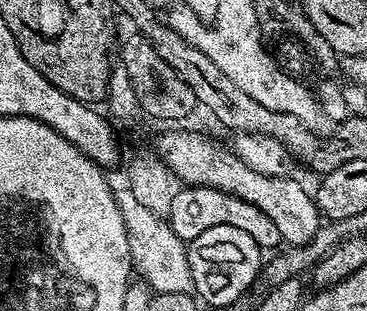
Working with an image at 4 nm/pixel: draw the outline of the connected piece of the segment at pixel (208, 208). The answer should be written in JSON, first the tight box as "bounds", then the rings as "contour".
{"bounds":[165,185,283,252],"contour":[[[184,185],[177,192],[173,200],[173,208],[169,208],[165,218],[173,232],[186,244],[190,244],[197,236],[201,236],[201,232],[209,232],[209,228],[218,226],[241,228],[241,232],[253,236],[253,240],[263,252],[274,251],[276,249],[274,246],[283,242],[281,232],[277,232],[277,224],[273,224],[273,220],[269,220],[269,216],[265,216],[261,208],[212,186]]]}

